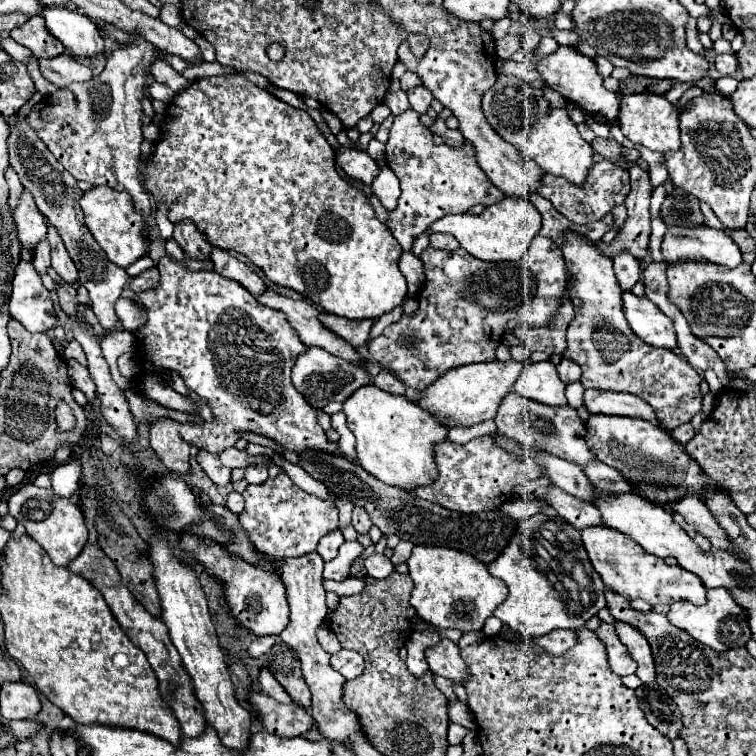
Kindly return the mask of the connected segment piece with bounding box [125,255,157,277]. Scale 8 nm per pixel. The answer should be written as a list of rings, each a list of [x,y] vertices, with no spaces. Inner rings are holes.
[[[145,255],[145,257],[141,257],[141,259],[137,259],[135,263],[131,263],[125,271],[131,275],[131,277],[135,277],[135,275],[141,275],[143,271],[147,271],[147,269],[153,269],[157,263],[149,257],[149,255]]]

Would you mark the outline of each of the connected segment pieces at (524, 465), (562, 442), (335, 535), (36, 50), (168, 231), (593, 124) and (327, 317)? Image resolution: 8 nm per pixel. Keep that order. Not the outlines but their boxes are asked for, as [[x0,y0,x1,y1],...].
[[413,435,541,513],[497,391,595,465],[317,529,345,561],[11,15,65,59],[157,203,173,241],[585,115,609,139],[321,313,373,349]]

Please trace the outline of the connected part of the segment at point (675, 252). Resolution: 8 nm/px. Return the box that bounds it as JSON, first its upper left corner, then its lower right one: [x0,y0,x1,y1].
[661,227,743,267]

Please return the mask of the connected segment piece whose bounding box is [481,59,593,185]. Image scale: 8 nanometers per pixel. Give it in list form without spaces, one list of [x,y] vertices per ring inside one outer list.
[[[497,59],[495,73],[497,81],[483,95],[483,115],[489,125],[503,137],[509,145],[513,145],[523,159],[535,161],[545,173],[557,173],[567,181],[581,185],[587,177],[589,167],[593,165],[593,149],[579,135],[575,123],[569,119],[565,109],[551,107],[541,89],[533,89],[517,77],[503,75],[503,59]]]

